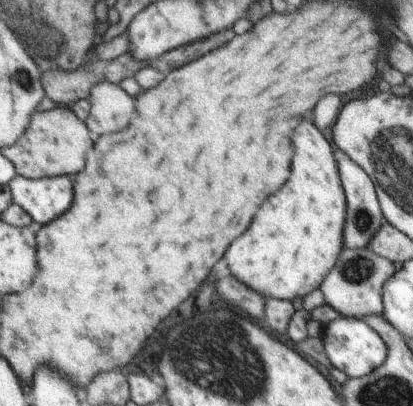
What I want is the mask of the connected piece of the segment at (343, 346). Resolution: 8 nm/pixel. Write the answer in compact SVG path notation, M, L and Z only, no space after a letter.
M342 317L323 325L323 332L314 334L323 340L323 350L331 366L343 371L348 378L360 378L371 374L387 358L387 348L381 336L357 317Z

